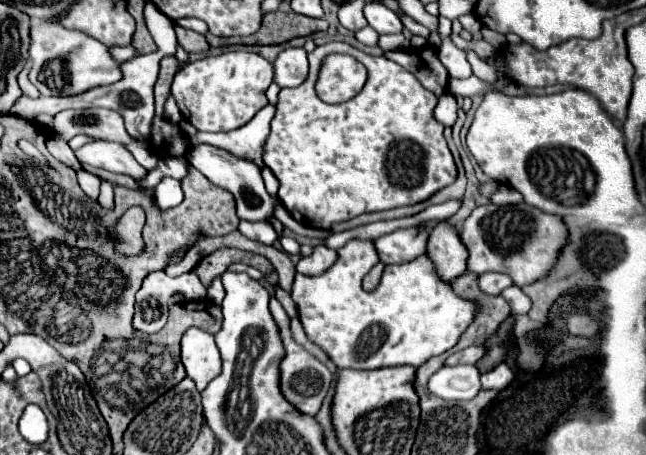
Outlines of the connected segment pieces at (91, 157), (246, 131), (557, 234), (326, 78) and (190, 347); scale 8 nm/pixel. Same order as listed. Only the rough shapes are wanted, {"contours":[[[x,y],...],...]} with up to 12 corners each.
{"contours":[[[89,141],[75,155],[85,167],[147,173],[121,143]],[[265,105],[239,131],[197,133],[191,143],[209,143],[265,167],[263,147],[273,105]],[[481,205],[459,231],[467,271],[525,287],[567,245],[561,217]],[[329,55],[317,91],[341,103],[365,85],[365,67],[349,55]],[[195,327],[181,339],[181,363],[203,391],[221,371],[213,335]]]}

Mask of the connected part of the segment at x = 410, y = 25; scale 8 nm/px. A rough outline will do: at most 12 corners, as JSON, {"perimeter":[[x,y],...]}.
{"perimeter":[[401,15],[405,29],[413,35],[429,39],[429,29],[413,21],[409,15]]}

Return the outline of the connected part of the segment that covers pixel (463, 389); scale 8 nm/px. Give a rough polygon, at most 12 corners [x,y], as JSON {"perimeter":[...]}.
{"perimeter":[[475,365],[441,367],[429,391],[447,401],[481,389]]}

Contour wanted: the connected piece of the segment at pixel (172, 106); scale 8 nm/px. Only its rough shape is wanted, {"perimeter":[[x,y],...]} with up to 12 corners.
{"perimeter":[[172,95],[165,104],[165,117],[180,123],[183,116]]}

